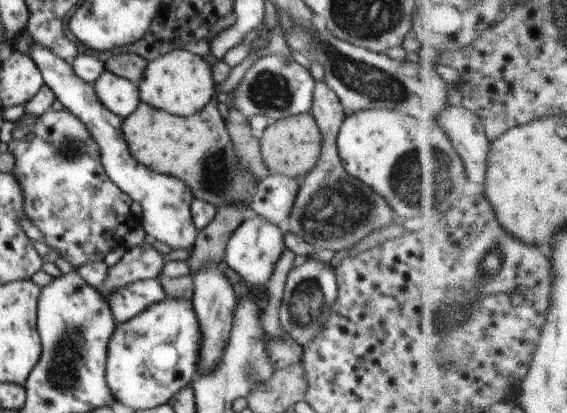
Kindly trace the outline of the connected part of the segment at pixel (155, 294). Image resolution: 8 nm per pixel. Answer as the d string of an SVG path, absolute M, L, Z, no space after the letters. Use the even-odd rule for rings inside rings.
M158 279L137 280L107 296L112 315L117 324L131 320L149 306L165 300L165 291Z

